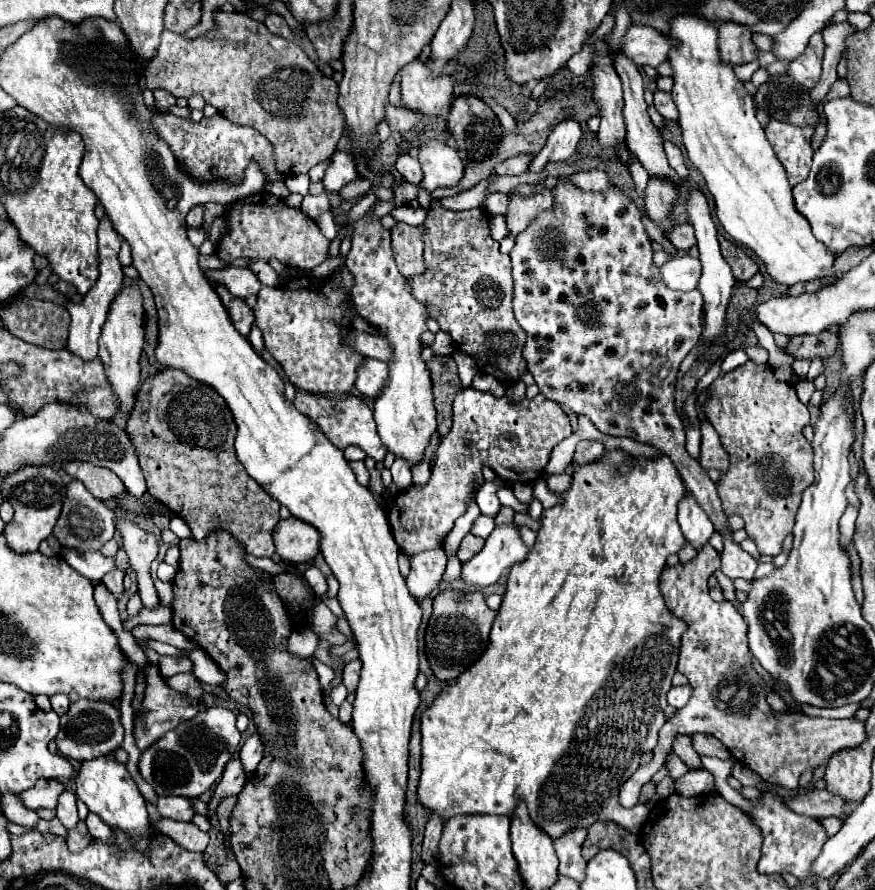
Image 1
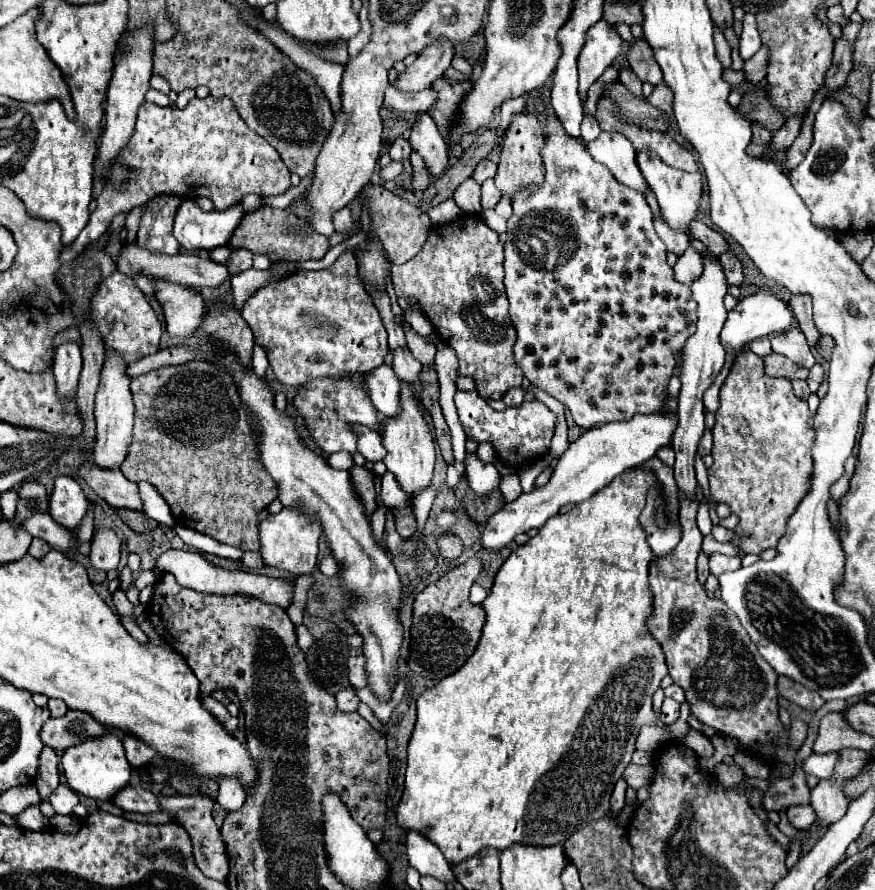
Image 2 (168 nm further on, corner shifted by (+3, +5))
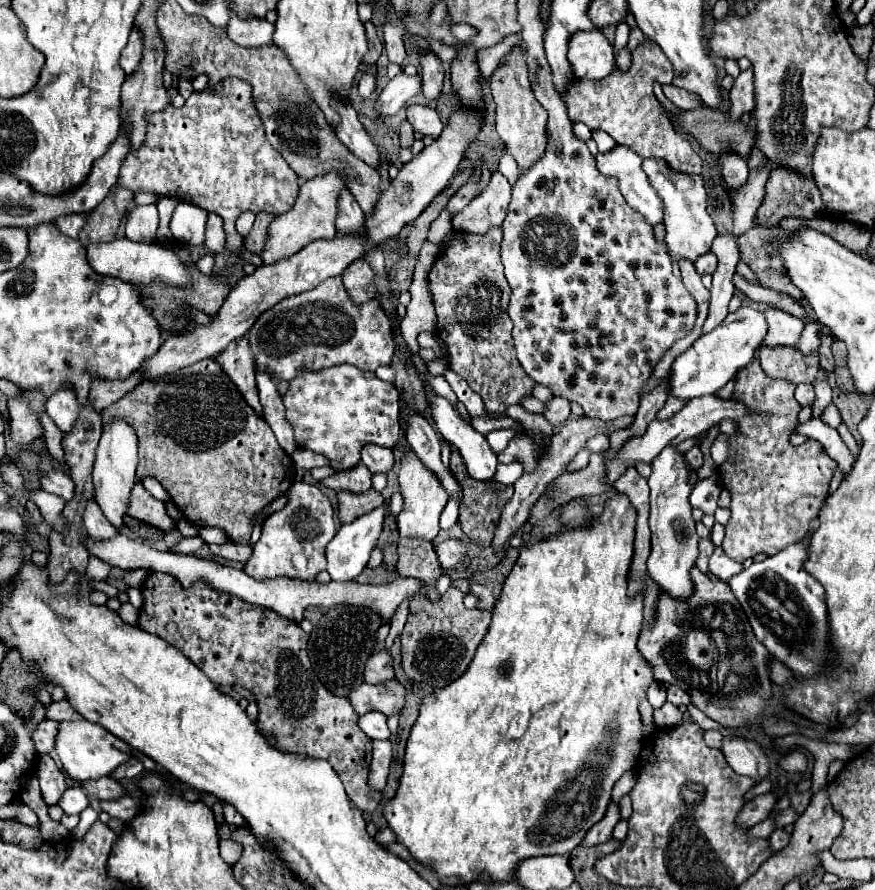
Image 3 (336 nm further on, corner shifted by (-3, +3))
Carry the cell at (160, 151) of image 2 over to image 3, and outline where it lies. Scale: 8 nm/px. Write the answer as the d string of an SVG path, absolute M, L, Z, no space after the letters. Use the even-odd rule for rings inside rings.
M229 79L225 83L225 89L211 87L201 93L193 91L181 109L169 105L167 109L147 117L149 125L145 145L141 145L139 149L135 149L135 153L129 153L125 157L119 173L119 185L131 189L133 193L151 191L155 195L177 197L205 211L217 213L225 225L227 247L235 255L239 255L239 249L243 247L243 237L239 237L239 233L235 231L237 217L243 211L265 211L271 215L287 213L295 205L299 183L295 171L287 165L287 161L283 161L279 151L275 151L265 141L265 129L251 97L251 85L237 79Z

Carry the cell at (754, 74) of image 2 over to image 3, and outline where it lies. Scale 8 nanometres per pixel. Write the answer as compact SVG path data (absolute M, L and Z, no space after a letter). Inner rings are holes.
M751 67L743 71L729 91L731 107L729 107L729 121L739 121L743 113L749 113L755 105L755 93L753 93L753 73Z

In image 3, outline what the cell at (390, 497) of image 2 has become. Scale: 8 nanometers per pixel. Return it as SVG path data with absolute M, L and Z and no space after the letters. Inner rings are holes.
M385 507L359 517L349 525L341 525L339 533L327 545L327 571L333 581L355 581L365 569L369 555L383 529Z

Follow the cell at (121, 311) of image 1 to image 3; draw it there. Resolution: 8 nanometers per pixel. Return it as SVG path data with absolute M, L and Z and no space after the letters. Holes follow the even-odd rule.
M113 421L105 427L101 435L95 467L93 467L93 485L95 485L95 501L99 503L107 521L115 527L123 527L123 517L127 513L127 501L131 497L131 489L135 485L135 467L137 467L137 437L131 425L125 421Z

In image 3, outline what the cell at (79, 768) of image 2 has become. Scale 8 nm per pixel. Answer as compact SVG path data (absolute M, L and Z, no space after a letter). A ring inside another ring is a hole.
M75 715L71 721L59 723L59 731L55 737L55 751L59 755L59 761L63 763L63 769L77 783L85 779L95 779L95 777L107 777L117 765L125 763L131 757L131 747L125 741L121 741L119 737L113 737L101 725L91 723L79 715Z

